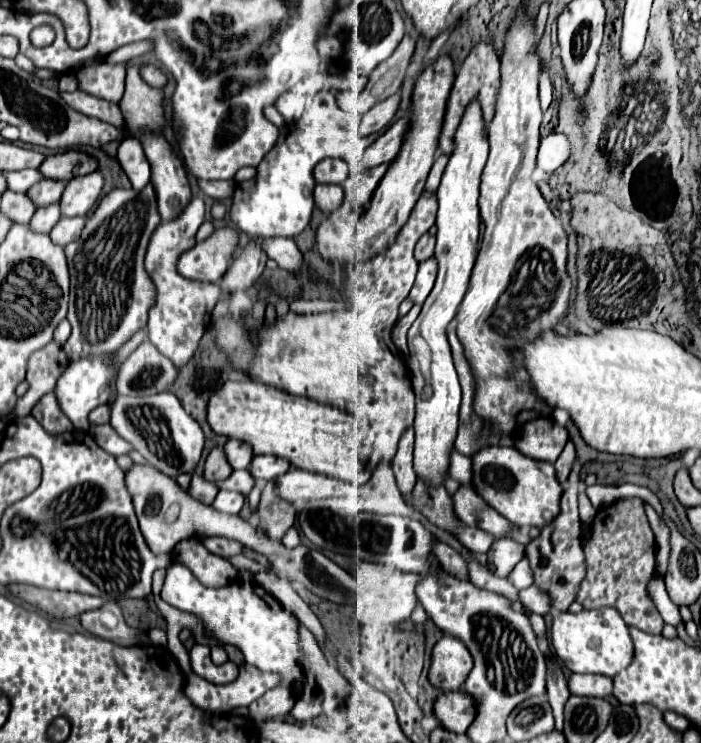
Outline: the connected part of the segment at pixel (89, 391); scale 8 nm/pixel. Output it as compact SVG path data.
M111 354L91 356L91 358L83 358L83 360L71 362L67 366L67 370L61 374L59 384L55 386L53 394L57 398L57 404L59 404L61 412L73 422L73 426L77 430L83 430L83 432L89 430L87 414L93 408L97 408L101 404L107 404L109 392L111 392L111 386L113 386L113 378L115 378L115 372L113 372L113 366L111 366Z

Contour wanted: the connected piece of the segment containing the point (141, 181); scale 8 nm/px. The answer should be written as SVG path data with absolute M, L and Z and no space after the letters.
M125 137L121 141L117 150L117 160L135 190L141 190L150 182L151 167L137 138Z

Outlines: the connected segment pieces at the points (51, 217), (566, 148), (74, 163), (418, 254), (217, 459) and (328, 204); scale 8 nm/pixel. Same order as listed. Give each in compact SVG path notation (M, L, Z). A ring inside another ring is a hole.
M51 204L47 208L37 208L37 212L33 214L33 218L29 220L29 228L33 232L43 232L49 234L49 230L57 224L59 220L59 204Z
M565 134L545 136L545 138L541 138L537 166L543 172L551 174L569 160L569 154L571 154L571 144L569 144L569 138Z
M73 150L51 154L39 166L39 172L43 174L43 178L49 178L49 180L71 180L75 176L83 176L93 170L97 170L95 160Z
M423 234L415 246L415 258L417 262L423 262L427 258L433 256L433 250L435 250L435 236L431 234Z
M217 446L215 450L211 450L211 454L207 456L207 462L205 462L203 478L209 480L209 482L219 482L219 480L229 478L231 472L233 472L233 468L227 464L221 446Z
M317 184L313 190L313 196L315 196L315 206L323 214L331 214L341 206L345 192L343 192L343 186L337 186L337 184Z

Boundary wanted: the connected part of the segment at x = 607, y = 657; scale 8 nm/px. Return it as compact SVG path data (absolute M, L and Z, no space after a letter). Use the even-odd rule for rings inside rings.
M597 608L597 610L581 610L579 614L557 612L553 616L551 628L551 644L557 656L565 662L571 672L589 672L603 676L617 676L625 670L635 654L633 640L629 634L629 626L617 608Z

